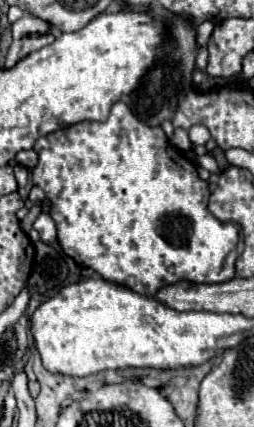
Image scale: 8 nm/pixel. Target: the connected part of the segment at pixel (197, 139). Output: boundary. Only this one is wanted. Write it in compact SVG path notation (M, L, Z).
M202 125L192 126L188 132L190 141L194 145L205 145L211 138L209 130Z

